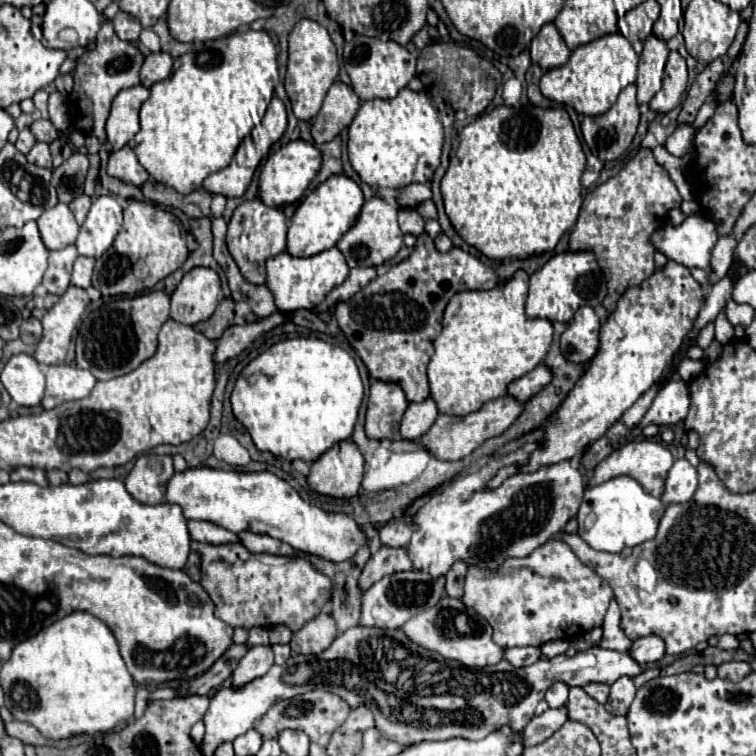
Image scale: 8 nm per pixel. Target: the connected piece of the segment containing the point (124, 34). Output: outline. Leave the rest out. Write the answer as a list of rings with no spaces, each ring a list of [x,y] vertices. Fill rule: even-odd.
[[[119,11],[113,19],[113,27],[115,27],[115,33],[121,41],[137,41],[139,39],[139,33],[141,33],[141,23],[137,19],[133,19],[129,13],[125,11]]]

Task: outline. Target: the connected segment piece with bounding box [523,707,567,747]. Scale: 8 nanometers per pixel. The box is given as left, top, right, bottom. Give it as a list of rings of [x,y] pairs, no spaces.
[[[557,707],[557,709],[547,709],[543,715],[533,717],[529,725],[523,729],[525,731],[525,747],[527,745],[537,745],[551,737],[563,723],[567,721],[567,707]]]

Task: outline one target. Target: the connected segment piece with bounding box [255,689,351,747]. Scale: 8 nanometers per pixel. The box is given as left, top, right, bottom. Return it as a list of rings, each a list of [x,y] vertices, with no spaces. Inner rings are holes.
[[[313,689],[305,695],[299,695],[299,697],[293,697],[293,699],[287,699],[287,701],[279,701],[275,703],[267,713],[265,717],[261,719],[261,723],[257,723],[257,731],[261,731],[263,739],[271,739],[271,737],[277,737],[277,733],[281,729],[299,729],[299,731],[305,731],[309,735],[311,741],[319,743],[321,747],[325,747],[331,739],[331,733],[341,727],[341,723],[347,719],[351,707],[349,703],[345,703],[339,695],[335,693],[329,693],[329,691],[321,691],[321,689]]]

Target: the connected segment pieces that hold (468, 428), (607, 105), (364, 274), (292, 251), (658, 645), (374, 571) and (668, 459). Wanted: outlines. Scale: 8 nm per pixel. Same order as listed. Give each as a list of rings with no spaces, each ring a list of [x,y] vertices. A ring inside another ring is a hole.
[[[505,393],[503,397],[493,399],[493,403],[485,403],[485,407],[481,407],[481,411],[477,411],[473,415],[465,415],[465,417],[439,415],[437,421],[433,423],[433,427],[419,441],[425,445],[425,449],[435,453],[439,459],[457,461],[457,459],[467,457],[477,447],[481,447],[487,439],[499,437],[505,429],[509,429],[519,419],[519,415],[523,411],[525,411],[525,405],[519,399],[515,399],[513,395]]]
[[[621,33],[603,35],[587,45],[577,47],[565,65],[549,69],[541,77],[541,93],[551,101],[573,107],[581,115],[601,115],[613,107],[621,89],[635,83],[637,65],[639,55]]]
[[[355,267],[355,269],[351,269],[351,275],[345,279],[345,283],[335,287],[315,311],[327,311],[329,307],[335,307],[339,301],[345,301],[345,299],[353,297],[361,287],[365,287],[375,277],[377,277],[375,267]]]
[[[331,175],[325,183],[313,189],[293,213],[287,233],[287,253],[293,257],[311,257],[325,249],[331,249],[341,239],[341,235],[353,227],[363,201],[363,193],[353,179],[345,175]]]
[[[647,635],[647,637],[639,637],[631,643],[629,655],[637,663],[647,665],[647,663],[653,663],[653,661],[659,661],[665,655],[665,647],[663,647],[663,641],[659,637]]]
[[[381,547],[371,555],[369,563],[361,573],[359,583],[361,583],[361,589],[369,589],[383,575],[391,575],[397,571],[411,571],[411,569],[413,569],[413,561],[405,547],[399,547],[399,549]]]
[[[635,439],[635,441],[629,441],[627,445],[623,445],[621,449],[613,451],[605,461],[601,461],[595,467],[595,473],[593,473],[593,479],[589,481],[589,485],[599,485],[613,477],[629,475],[629,477],[637,479],[645,487],[645,491],[661,497],[665,493],[665,479],[667,479],[667,473],[671,467],[673,467],[673,455],[667,445],[653,441],[653,439]]]

